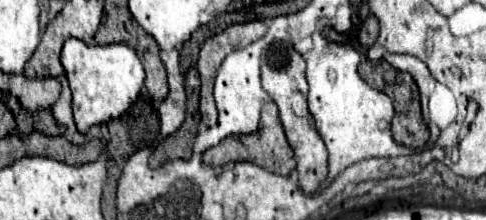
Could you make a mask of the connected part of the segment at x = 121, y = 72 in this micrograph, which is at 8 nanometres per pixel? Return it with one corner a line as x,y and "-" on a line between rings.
69,38
61,50
61,64
73,92
73,116
81,134
85,134
91,126
121,118
137,100
145,80
141,60
135,50
125,44
89,46
77,38

